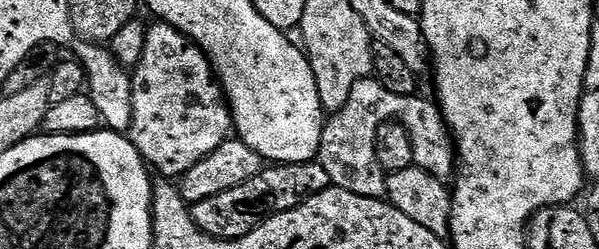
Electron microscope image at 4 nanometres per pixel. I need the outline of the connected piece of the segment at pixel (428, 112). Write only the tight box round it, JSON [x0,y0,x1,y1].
[318,78,458,199]

